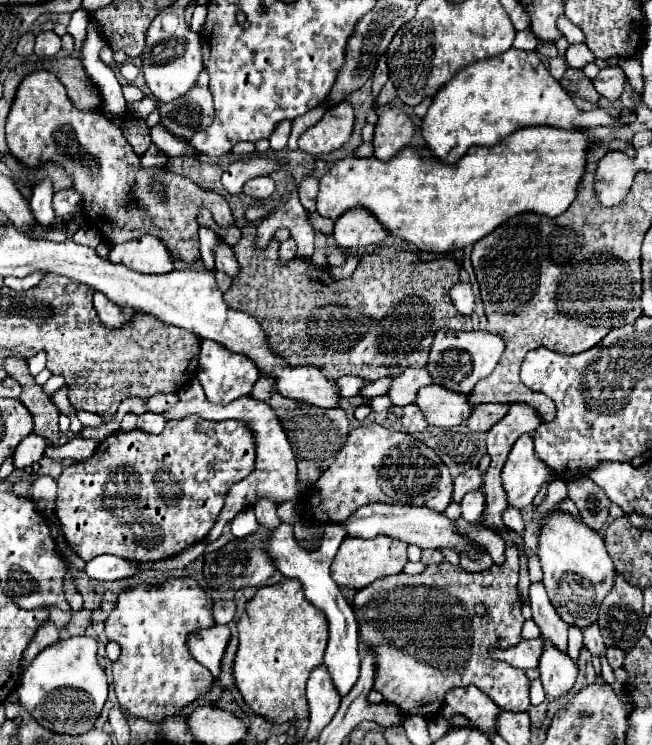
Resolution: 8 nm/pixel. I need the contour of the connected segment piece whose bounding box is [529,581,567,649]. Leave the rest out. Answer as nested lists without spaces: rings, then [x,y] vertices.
[[[541,581],[531,583],[529,605],[533,611],[533,621],[541,629],[541,637],[551,639],[551,643],[555,643],[559,649],[567,649],[567,623],[557,615]]]

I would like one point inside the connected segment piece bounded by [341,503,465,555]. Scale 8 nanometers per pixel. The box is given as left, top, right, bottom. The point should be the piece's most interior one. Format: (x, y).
(419, 525)

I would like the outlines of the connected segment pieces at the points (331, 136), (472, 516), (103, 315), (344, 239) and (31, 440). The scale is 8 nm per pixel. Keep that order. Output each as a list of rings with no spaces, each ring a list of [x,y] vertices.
[[[347,101],[331,107],[319,123],[299,137],[299,149],[307,153],[329,153],[345,145],[353,131],[353,109]]]
[[[471,491],[461,501],[461,517],[467,523],[477,523],[479,517],[483,515],[483,507],[485,507],[485,495],[481,491]]]
[[[99,291],[95,293],[93,303],[101,323],[109,329],[123,329],[133,319],[133,311],[123,311],[121,307],[115,307],[115,303],[111,303],[105,295],[99,295]]]
[[[347,211],[347,215],[341,215],[335,221],[333,237],[337,241],[337,247],[343,253],[357,253],[363,251],[375,243],[381,243],[387,237],[387,231],[367,215],[367,211]]]
[[[27,435],[27,439],[23,439],[23,443],[19,443],[19,447],[13,453],[13,463],[17,469],[23,469],[27,465],[33,465],[35,461],[39,461],[43,457],[43,451],[47,447],[47,439],[41,435]]]

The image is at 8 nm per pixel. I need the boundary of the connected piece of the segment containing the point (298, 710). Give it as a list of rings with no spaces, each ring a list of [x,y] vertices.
[[[285,579],[257,589],[237,623],[239,647],[233,661],[235,687],[245,703],[273,721],[295,721],[309,715],[305,699],[307,675],[323,661],[327,647],[327,623],[317,607],[311,607],[297,579]]]

